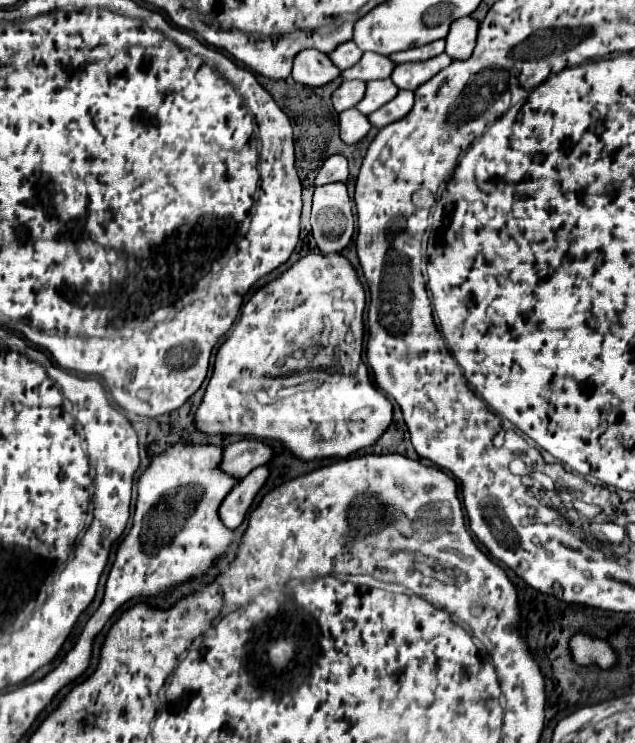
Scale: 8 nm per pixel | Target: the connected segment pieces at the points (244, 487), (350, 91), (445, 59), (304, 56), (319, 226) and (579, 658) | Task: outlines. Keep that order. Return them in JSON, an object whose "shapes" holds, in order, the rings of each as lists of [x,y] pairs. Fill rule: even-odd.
{"shapes":[[[[258,466],[232,488],[228,498],[220,506],[220,520],[228,528],[236,530],[244,522],[256,494],[266,484],[268,476],[270,476],[270,466]]],[[[344,80],[342,86],[334,92],[332,104],[336,112],[344,112],[348,108],[354,108],[366,92],[366,84],[362,80]]],[[[440,54],[432,60],[424,62],[412,62],[412,64],[400,64],[392,72],[392,82],[400,90],[416,90],[420,84],[428,82],[432,76],[436,76],[442,68],[446,68],[452,62],[448,54]]],[[[302,50],[294,58],[292,78],[304,86],[326,86],[334,78],[340,76],[340,70],[332,64],[332,60],[318,50]]],[[[344,182],[318,186],[312,204],[312,236],[322,254],[342,252],[354,232],[352,200]]],[[[576,632],[570,638],[568,652],[578,666],[596,666],[600,670],[610,670],[618,664],[618,654],[606,640],[582,632]]]]}

